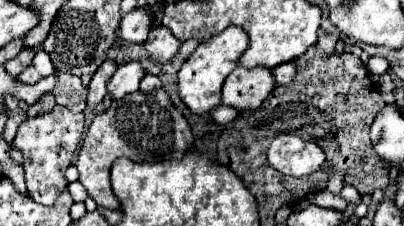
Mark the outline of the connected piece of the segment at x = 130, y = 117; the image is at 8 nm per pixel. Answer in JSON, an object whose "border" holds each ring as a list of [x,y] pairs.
{"border":[[[162,88],[150,94],[128,94],[120,100],[112,100],[110,108],[100,112],[90,124],[76,160],[76,168],[80,172],[78,182],[88,190],[90,198],[98,206],[118,210],[120,204],[110,188],[110,166],[116,158],[126,156],[136,162],[174,160],[182,158],[188,150],[192,150],[192,142],[194,138],[186,118],[174,108],[170,96]]]}

